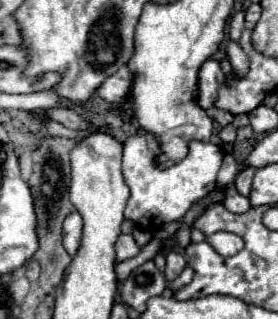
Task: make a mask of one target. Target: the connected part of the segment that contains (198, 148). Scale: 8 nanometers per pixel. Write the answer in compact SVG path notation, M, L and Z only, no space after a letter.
M131 135L125 141L123 149L123 177L131 189L131 197L125 207L125 219L131 219L139 229L155 231L165 223L179 221L187 209L207 193L211 193L217 185L217 171L223 161L223 149L213 143L191 141L189 155L175 163L169 169L157 169L153 165L153 157L161 149L153 135Z

